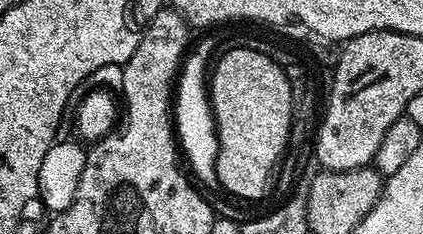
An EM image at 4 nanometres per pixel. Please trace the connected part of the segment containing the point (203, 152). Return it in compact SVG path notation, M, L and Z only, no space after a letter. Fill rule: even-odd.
M204 36L195 47L194 45L191 47L190 53L183 59L174 97L174 123L178 144L185 163L187 160L193 172L191 172L193 179L204 190L205 188L210 190L219 187L218 173L215 168L218 159L217 126L214 122L208 89L208 67L215 46L216 42L212 37Z

